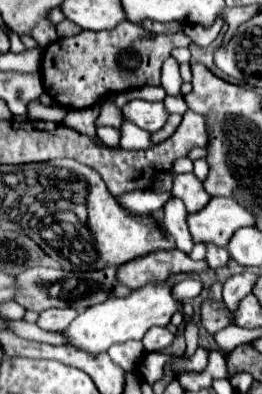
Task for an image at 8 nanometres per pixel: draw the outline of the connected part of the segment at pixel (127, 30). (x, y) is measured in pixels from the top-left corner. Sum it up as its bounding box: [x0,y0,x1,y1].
[42,21,190,109]

